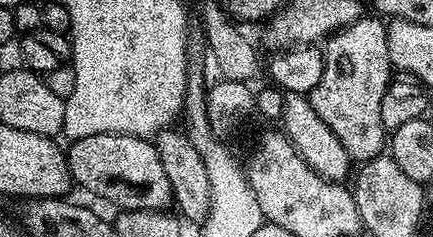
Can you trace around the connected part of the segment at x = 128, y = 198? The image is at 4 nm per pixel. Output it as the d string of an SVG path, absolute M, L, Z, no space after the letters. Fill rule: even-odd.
M129 133L95 134L72 140L65 152L72 182L85 192L116 205L116 210L172 208L169 179L165 176L165 167L161 167L159 152L150 140Z

